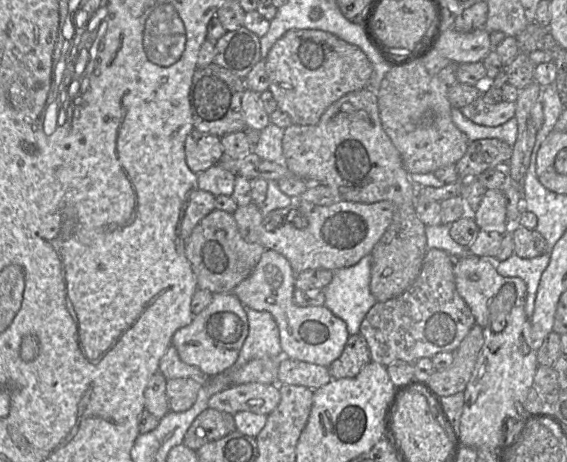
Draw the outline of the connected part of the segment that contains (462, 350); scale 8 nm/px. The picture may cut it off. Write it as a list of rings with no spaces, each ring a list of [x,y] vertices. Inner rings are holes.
[[[474,324],[459,347],[452,351],[452,364],[444,370],[436,370],[427,380],[423,380],[424,384],[440,396],[463,392],[472,376],[483,344],[483,327]]]

